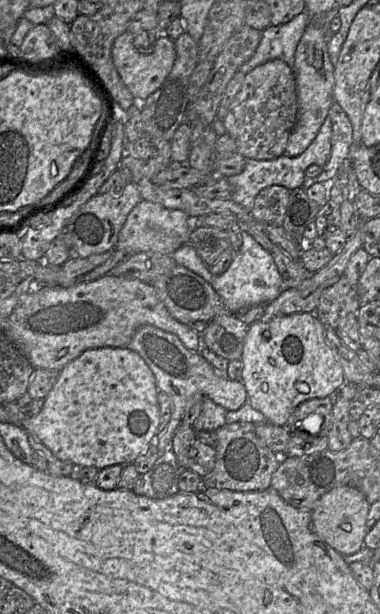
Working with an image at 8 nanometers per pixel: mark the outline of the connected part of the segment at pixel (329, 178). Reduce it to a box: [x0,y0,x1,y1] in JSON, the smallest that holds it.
[302,101,353,190]

